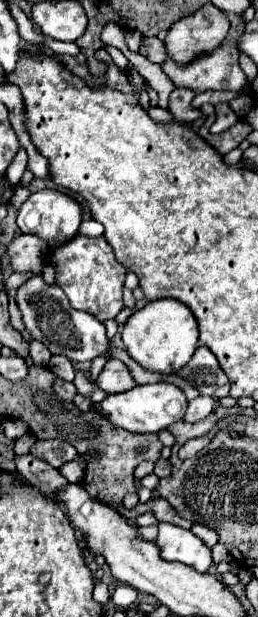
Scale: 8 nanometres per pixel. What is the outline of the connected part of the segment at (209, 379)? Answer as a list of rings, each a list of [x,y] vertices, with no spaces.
[[[198,346],[190,362],[182,366],[176,374],[182,376],[188,384],[192,384],[202,396],[212,398],[220,386],[228,384],[228,378],[222,372],[216,356],[206,346]]]

